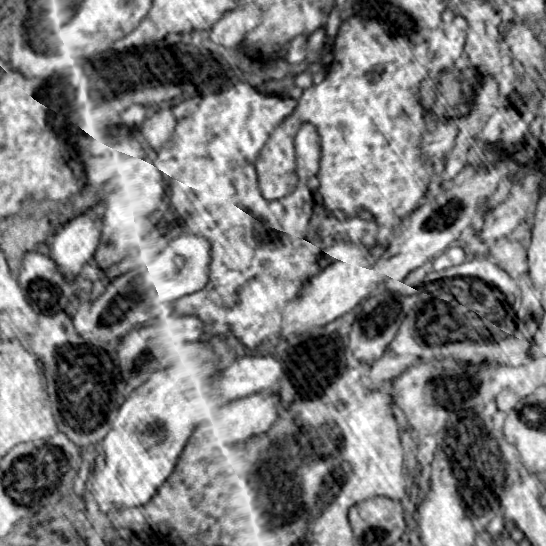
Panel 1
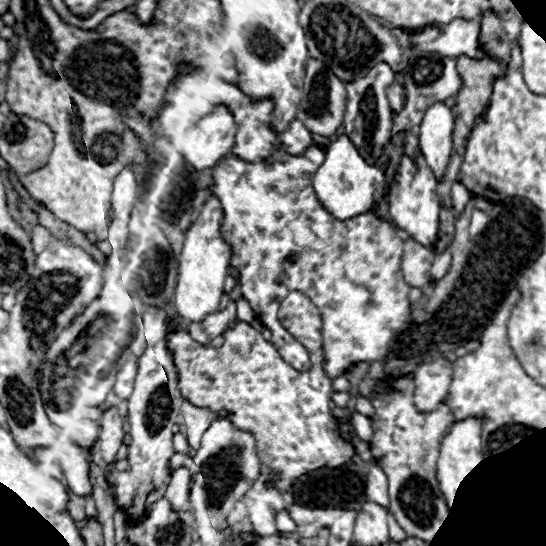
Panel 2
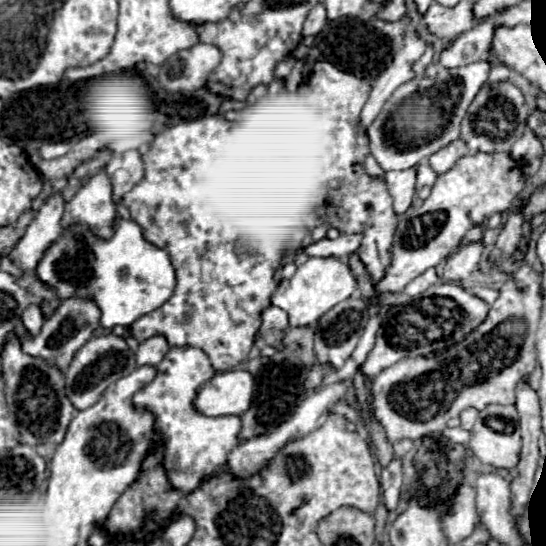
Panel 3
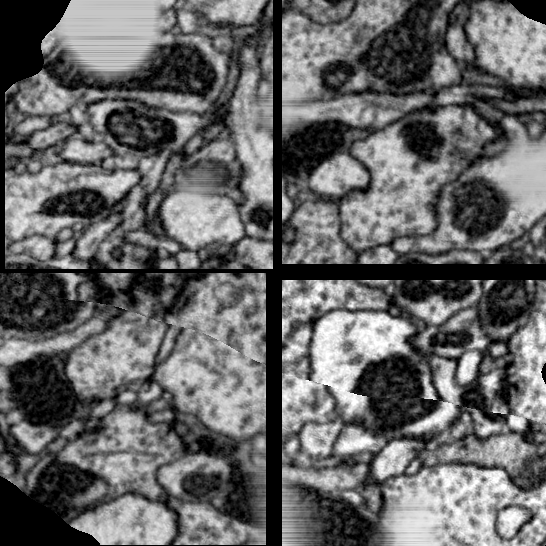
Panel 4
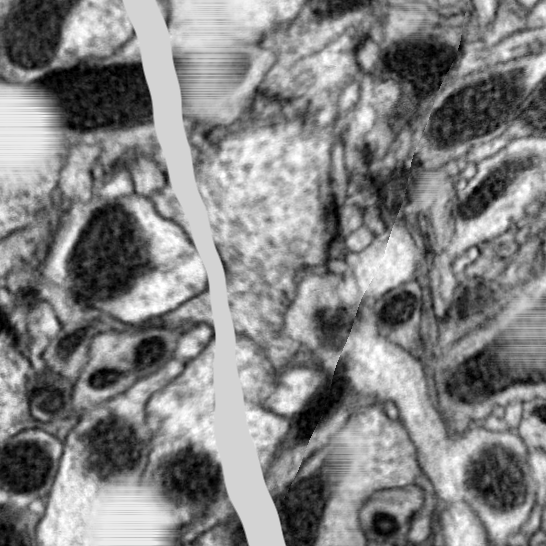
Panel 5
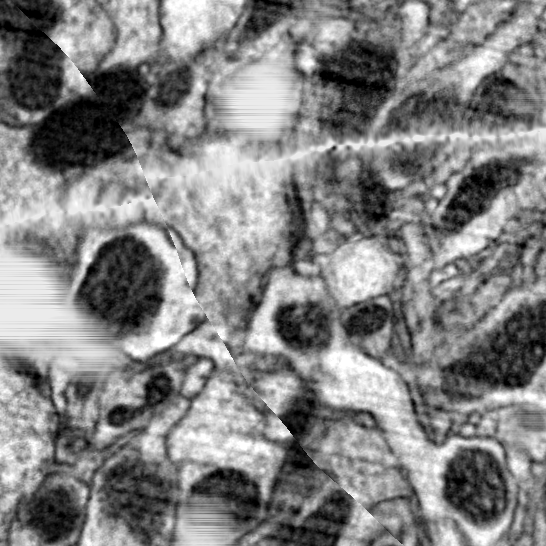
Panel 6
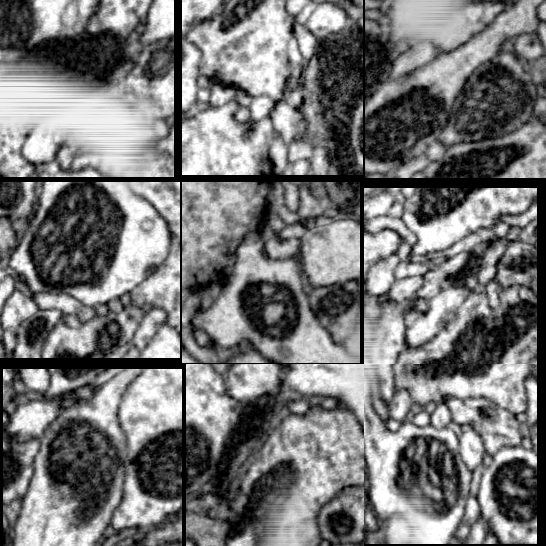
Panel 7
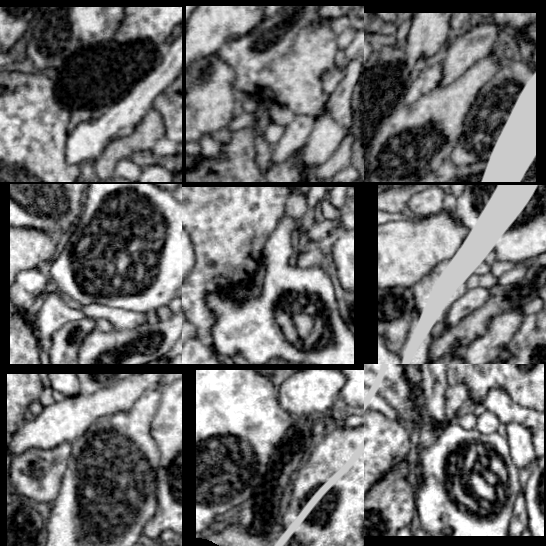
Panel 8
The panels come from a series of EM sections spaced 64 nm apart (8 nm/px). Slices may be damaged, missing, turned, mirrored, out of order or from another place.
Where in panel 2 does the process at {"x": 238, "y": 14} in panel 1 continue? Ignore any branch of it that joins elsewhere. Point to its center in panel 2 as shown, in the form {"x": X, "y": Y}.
{"x": 432, "y": 377}

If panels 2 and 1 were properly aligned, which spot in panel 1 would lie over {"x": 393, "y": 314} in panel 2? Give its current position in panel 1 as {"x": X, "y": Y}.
{"x": 204, "y": 110}

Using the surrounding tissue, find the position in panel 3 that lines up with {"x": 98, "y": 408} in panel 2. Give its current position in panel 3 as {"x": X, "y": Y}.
{"x": 461, "y": 278}

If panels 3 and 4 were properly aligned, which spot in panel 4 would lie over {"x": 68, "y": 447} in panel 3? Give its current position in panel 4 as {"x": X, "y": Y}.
{"x": 504, "y": 232}

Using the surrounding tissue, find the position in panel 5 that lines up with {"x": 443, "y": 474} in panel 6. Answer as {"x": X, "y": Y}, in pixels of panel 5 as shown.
{"x": 462, "y": 464}

